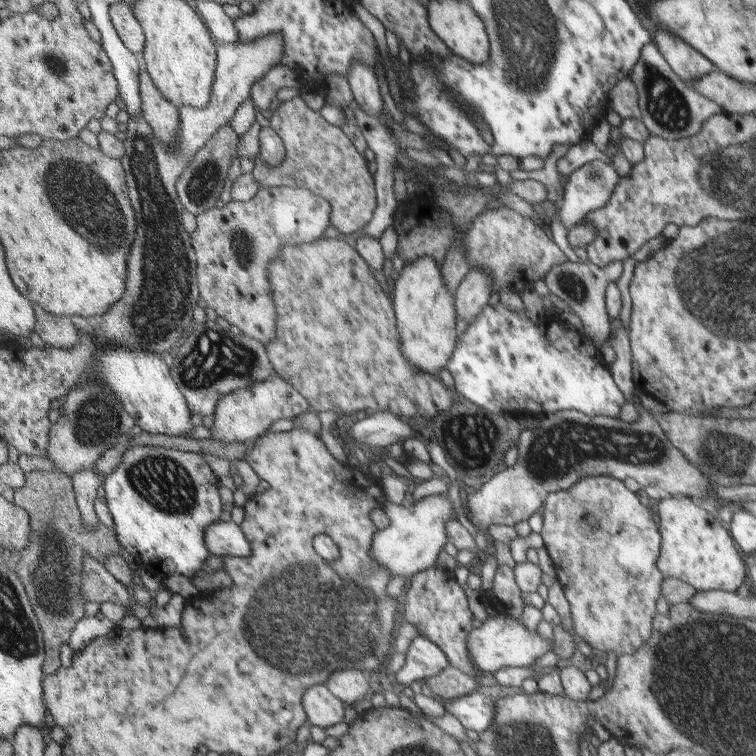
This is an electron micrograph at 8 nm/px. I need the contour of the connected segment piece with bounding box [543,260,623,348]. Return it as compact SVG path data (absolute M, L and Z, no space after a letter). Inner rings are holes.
M565 260L563 264L555 264L543 278L549 293L571 308L583 326L583 333L591 338L598 348L607 344L611 332L611 320L607 318L604 304L605 290L609 282L614 282L621 276L621 272L621 264L611 264L611 268L597 268L589 262L573 263Z

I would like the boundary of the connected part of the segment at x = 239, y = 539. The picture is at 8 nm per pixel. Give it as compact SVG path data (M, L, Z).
M216 521L206 528L207 550L215 556L245 557L251 554L251 544L243 530L232 521Z

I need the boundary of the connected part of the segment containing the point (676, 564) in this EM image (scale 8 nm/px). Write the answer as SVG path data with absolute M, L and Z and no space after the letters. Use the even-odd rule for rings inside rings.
M661 498L657 501L662 544L657 561L663 578L677 578L695 592L721 590L736 592L743 582L743 562L731 536L703 508L695 508L689 498Z

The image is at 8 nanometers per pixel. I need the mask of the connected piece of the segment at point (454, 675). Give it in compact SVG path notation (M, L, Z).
M450 665L445 670L439 671L437 676L427 678L424 683L431 690L432 694L437 695L442 702L457 700L461 696L470 694L478 685L477 680L473 676L461 674L459 670L455 670Z

